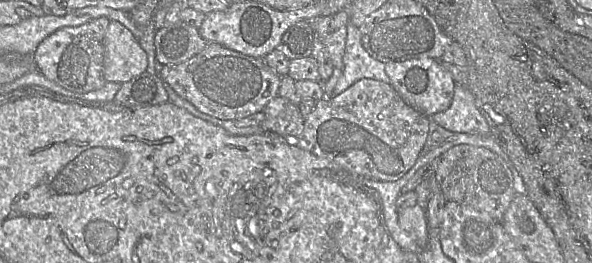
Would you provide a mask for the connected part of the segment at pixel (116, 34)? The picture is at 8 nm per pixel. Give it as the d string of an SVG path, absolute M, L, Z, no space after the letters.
M111 20L104 36L104 78L125 83L146 71L148 57L135 36L118 21Z

